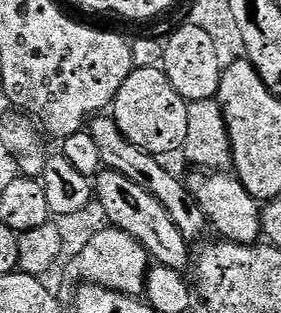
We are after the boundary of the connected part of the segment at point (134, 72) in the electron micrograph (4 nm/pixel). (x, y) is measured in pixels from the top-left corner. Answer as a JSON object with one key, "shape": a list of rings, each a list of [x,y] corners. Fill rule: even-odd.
{"shape":[[[162,67],[132,68],[129,78],[117,90],[113,115],[117,126],[133,146],[141,146],[150,156],[167,158],[170,152],[178,153],[185,138],[189,138],[189,104],[173,90]]]}

